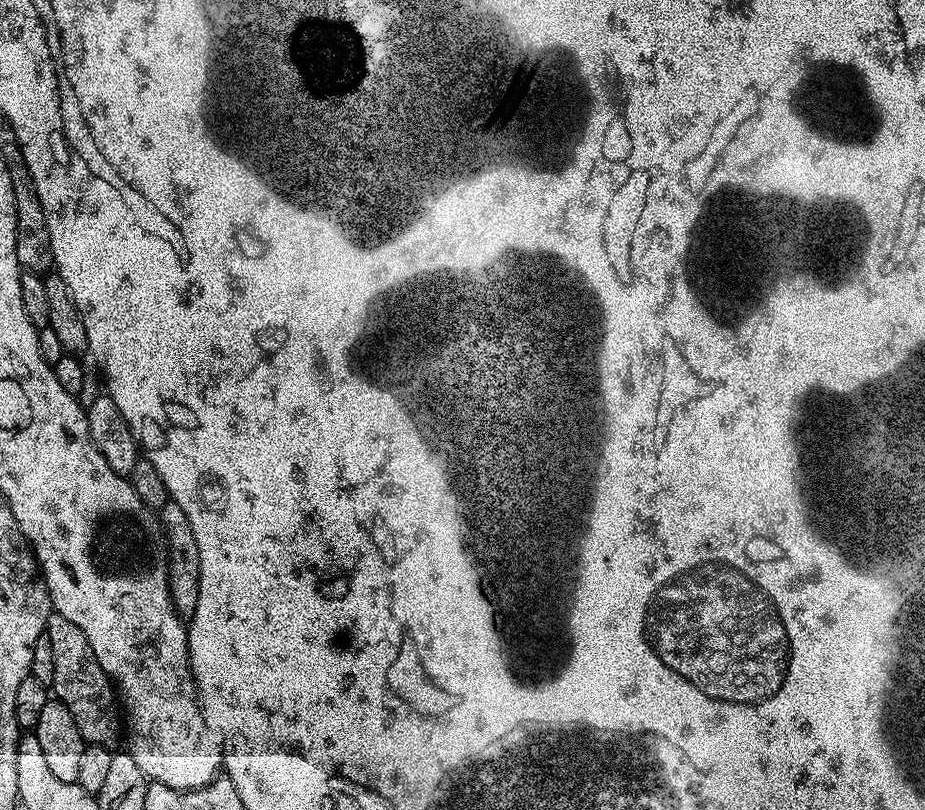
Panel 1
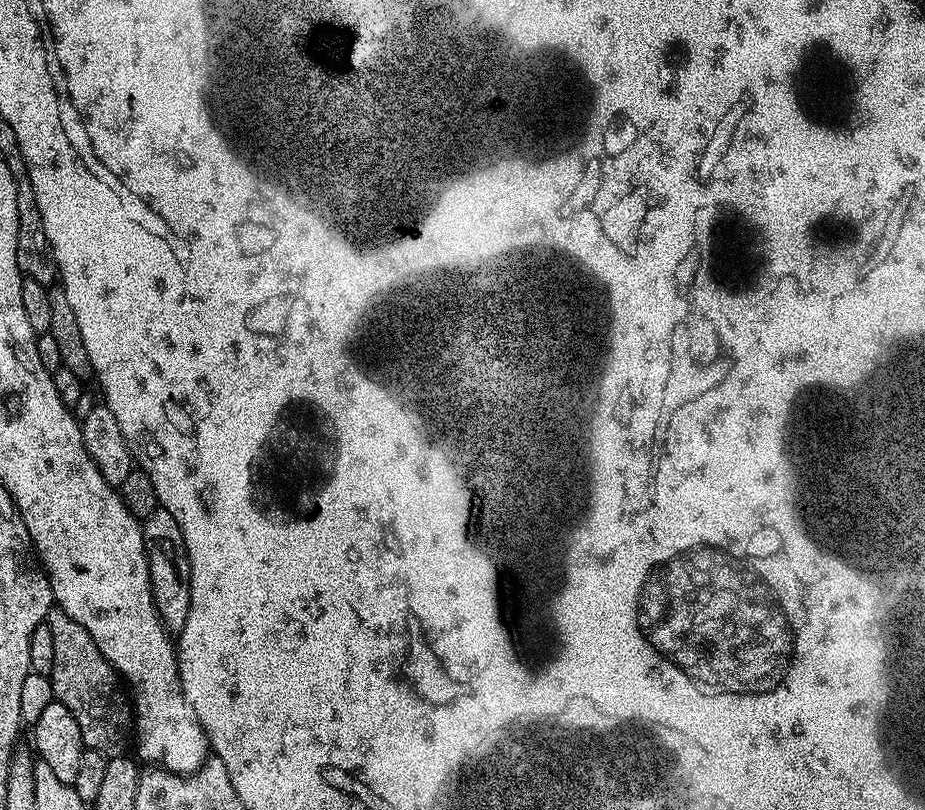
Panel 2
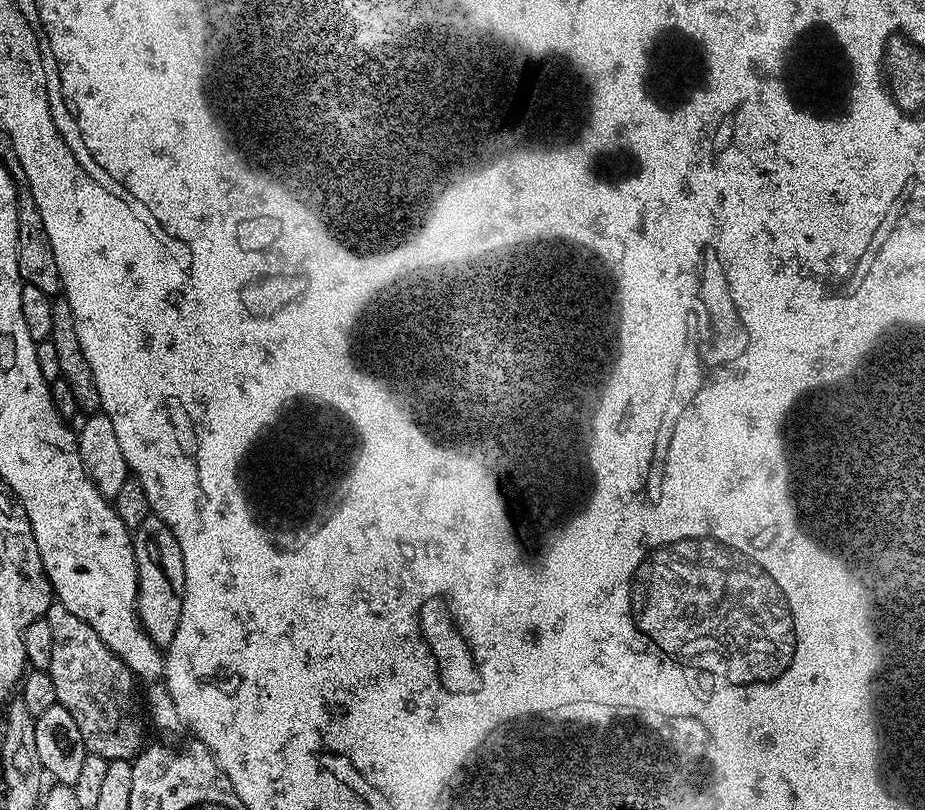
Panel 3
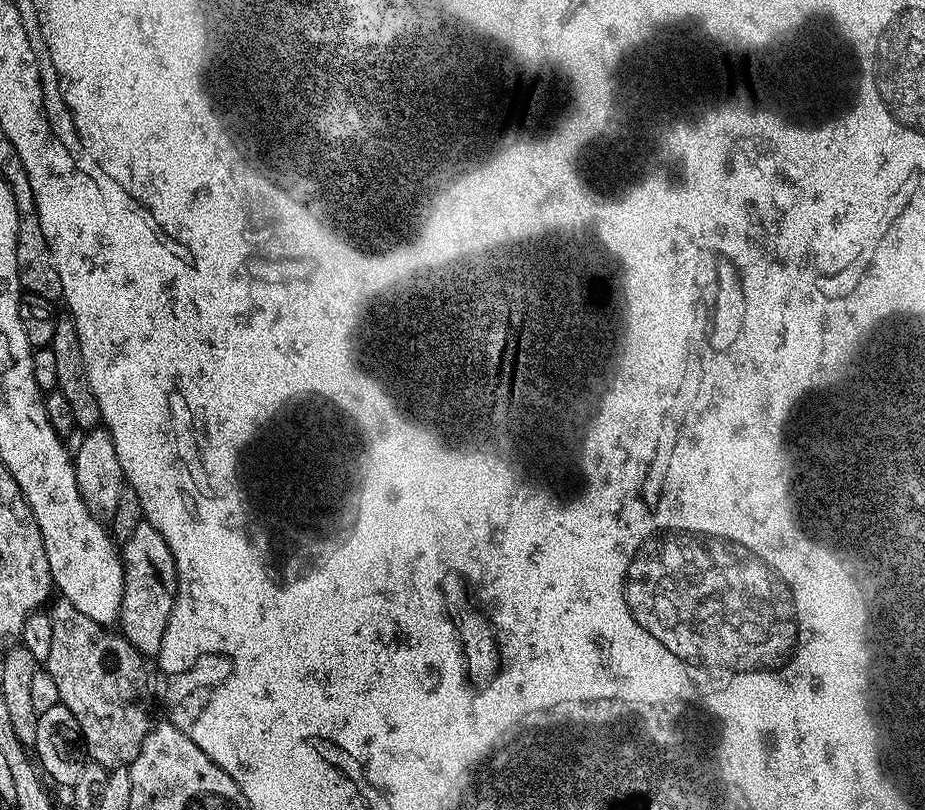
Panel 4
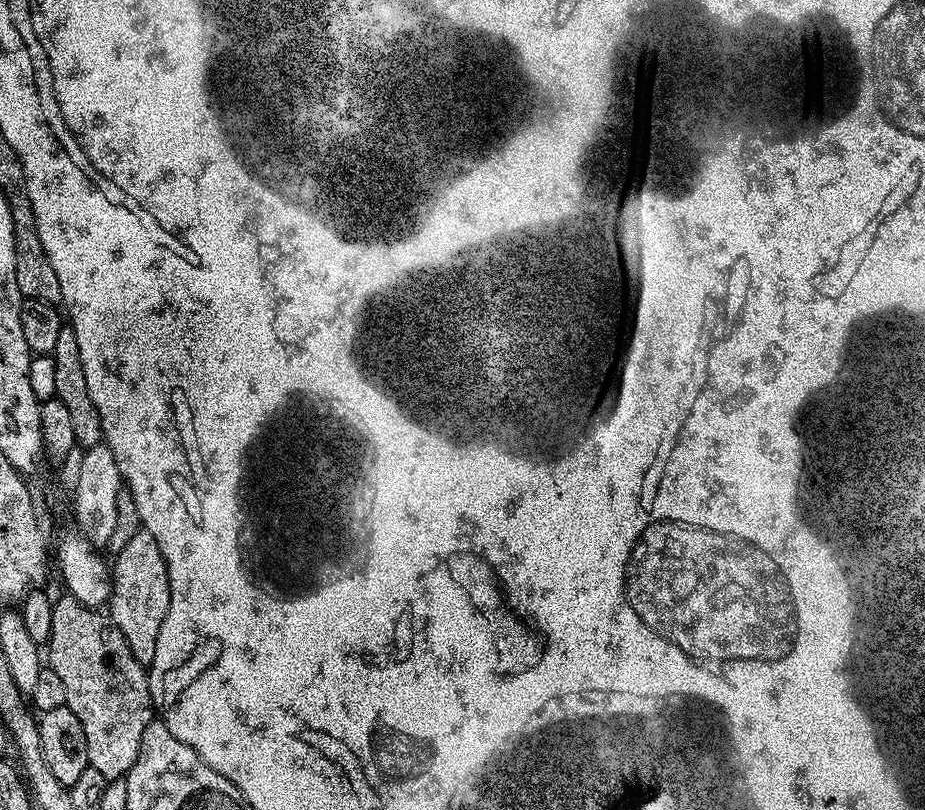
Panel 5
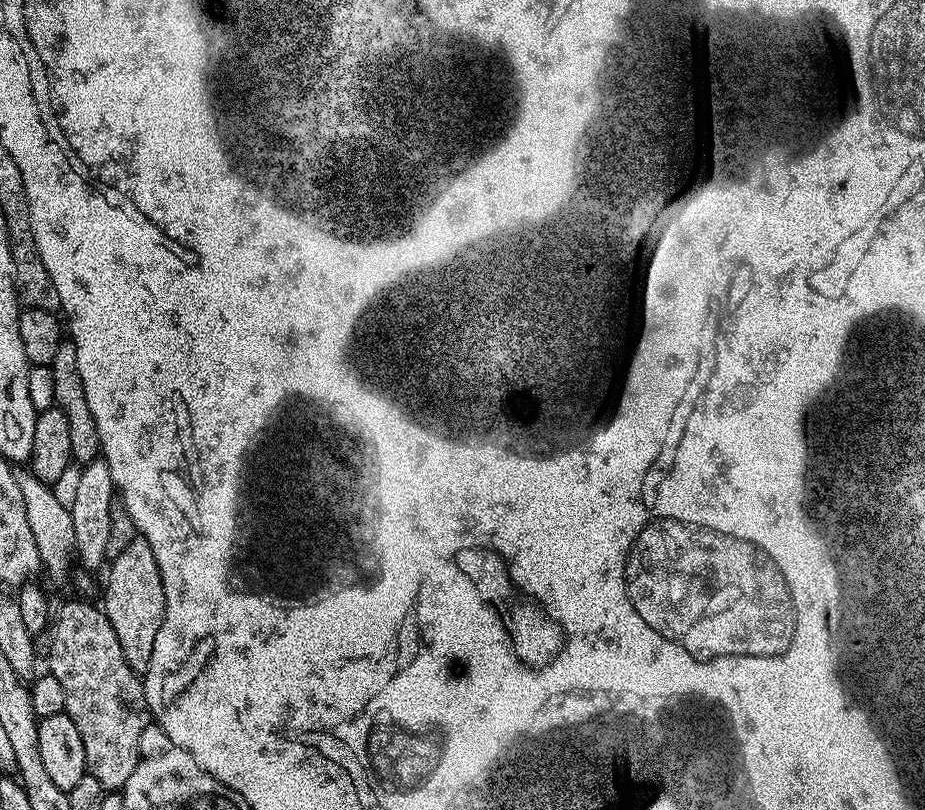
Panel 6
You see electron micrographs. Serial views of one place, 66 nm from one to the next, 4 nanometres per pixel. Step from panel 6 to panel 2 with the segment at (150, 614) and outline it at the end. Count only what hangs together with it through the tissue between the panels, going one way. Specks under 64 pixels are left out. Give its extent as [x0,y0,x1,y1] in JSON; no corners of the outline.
[143,507,192,634]

